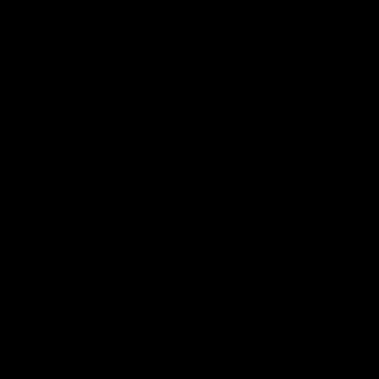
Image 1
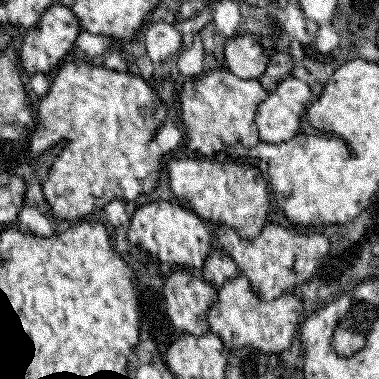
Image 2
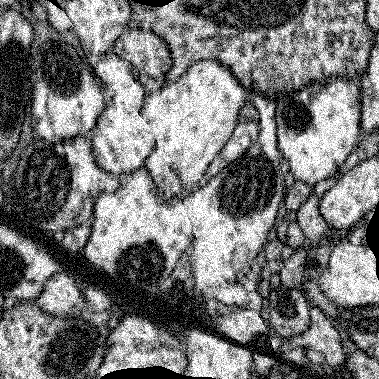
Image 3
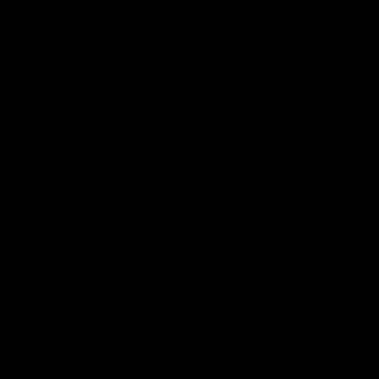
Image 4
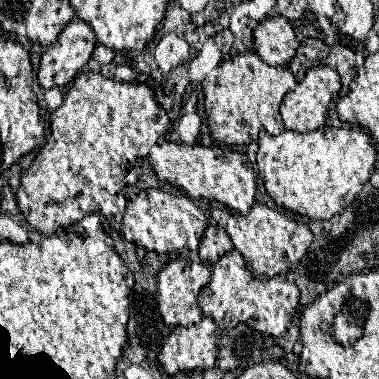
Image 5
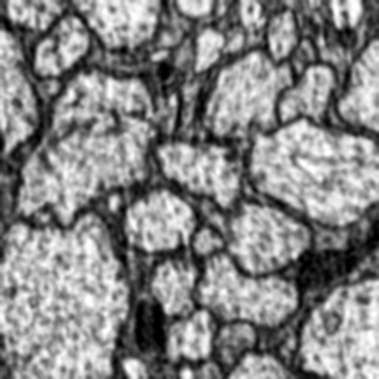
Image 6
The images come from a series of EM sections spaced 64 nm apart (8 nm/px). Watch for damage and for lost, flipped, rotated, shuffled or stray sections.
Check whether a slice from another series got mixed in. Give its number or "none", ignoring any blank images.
3

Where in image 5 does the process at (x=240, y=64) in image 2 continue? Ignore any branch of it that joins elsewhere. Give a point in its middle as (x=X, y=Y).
(x=275, y=41)

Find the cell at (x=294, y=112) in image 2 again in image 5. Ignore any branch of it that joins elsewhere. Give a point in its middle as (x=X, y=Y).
(x=306, y=110)

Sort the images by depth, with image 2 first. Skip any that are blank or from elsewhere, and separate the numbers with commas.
2, 5, 6

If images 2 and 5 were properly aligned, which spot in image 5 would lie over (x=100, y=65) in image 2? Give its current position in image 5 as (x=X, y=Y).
(x=111, y=79)

